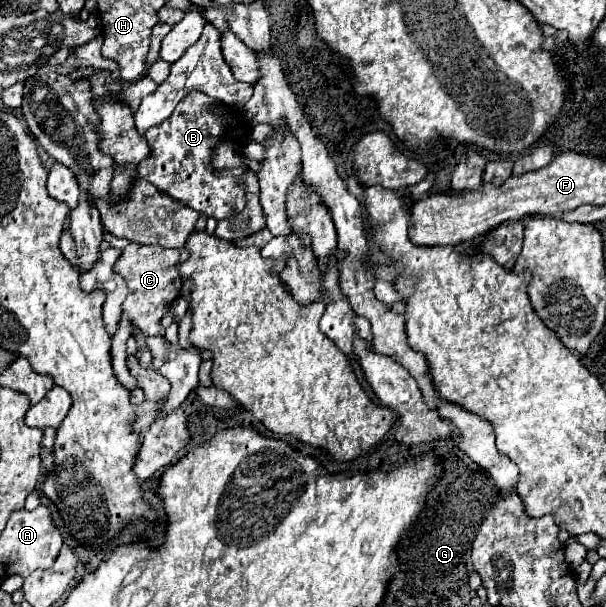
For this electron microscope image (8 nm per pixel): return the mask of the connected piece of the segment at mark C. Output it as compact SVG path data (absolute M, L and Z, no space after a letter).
M129 245L117 265L113 267L115 273L119 273L127 287L129 287L129 295L125 299L123 305L123 313L129 313L133 325L137 325L143 335L151 337L151 335L165 335L165 329L161 327L161 319L163 315L169 311L171 303L179 297L181 291L181 273L179 273L179 263L185 261L185 257L189 257L189 251L185 247L179 249L167 249L167 247L155 247L155 245Z

